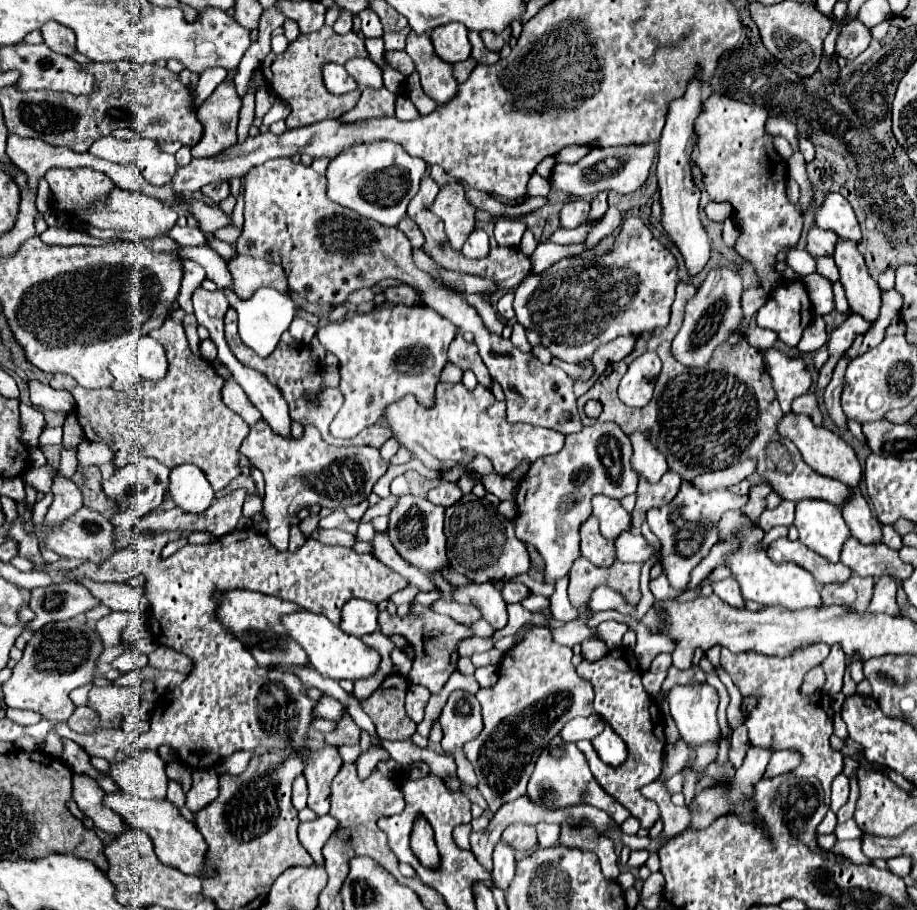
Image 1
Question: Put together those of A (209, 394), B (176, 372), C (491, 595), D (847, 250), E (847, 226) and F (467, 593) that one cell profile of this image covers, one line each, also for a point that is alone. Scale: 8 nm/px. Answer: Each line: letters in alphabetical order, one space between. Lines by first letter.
A B
C F
D
E

